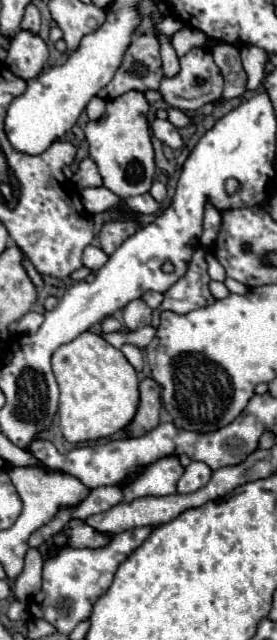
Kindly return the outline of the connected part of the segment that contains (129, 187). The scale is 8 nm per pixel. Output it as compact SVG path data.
M127 92L107 102L105 114L85 126L85 138L89 142L89 156L95 160L103 186L119 198L139 196L151 188L155 174L153 146L147 124L149 104L141 92Z

